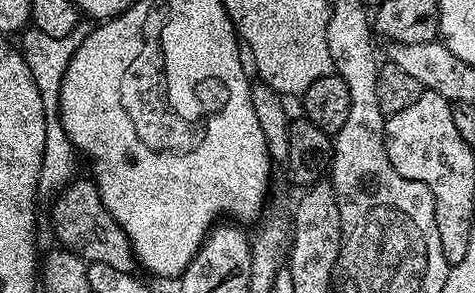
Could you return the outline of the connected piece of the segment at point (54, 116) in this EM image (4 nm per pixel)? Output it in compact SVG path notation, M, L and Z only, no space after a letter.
M79 23L71 33L64 35L64 39L44 35L44 31L33 27L27 28L21 37L22 58L28 63L28 71L32 71L32 79L36 79L36 91L40 91L40 103L44 103L46 126L44 127L43 174L70 173L74 169L76 150L74 144L68 139L68 131L64 129L64 123L60 117L60 87L64 83L64 71L68 71L68 63L76 47L80 47L80 43L84 43L86 38L82 33L82 23Z

